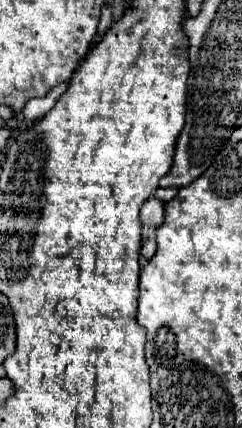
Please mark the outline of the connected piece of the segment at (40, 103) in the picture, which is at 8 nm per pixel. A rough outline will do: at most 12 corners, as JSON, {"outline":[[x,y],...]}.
{"outline":[[68,82],[44,98],[32,98],[22,110],[24,120],[36,120],[54,106]]}

